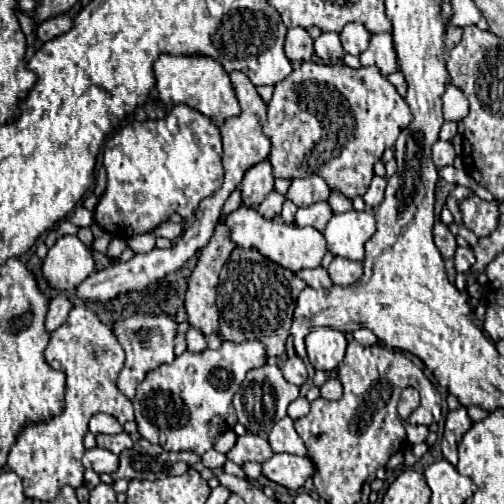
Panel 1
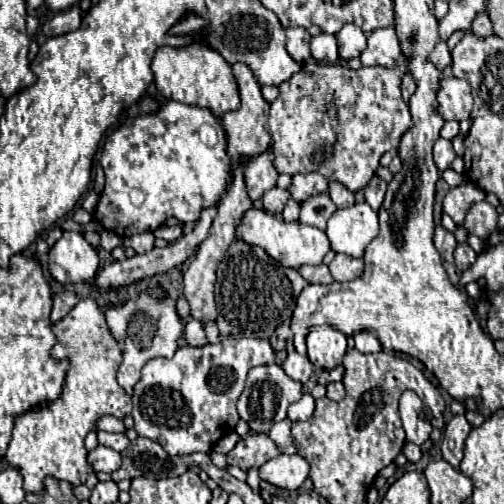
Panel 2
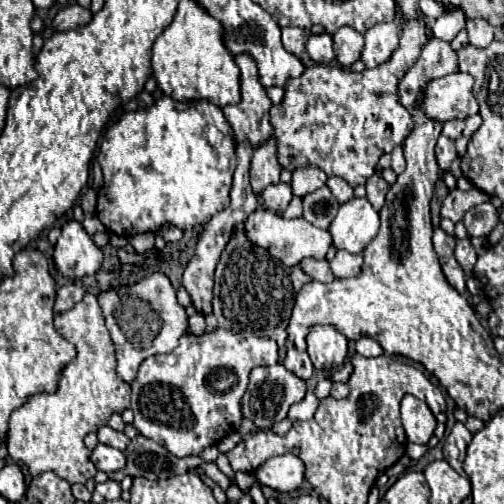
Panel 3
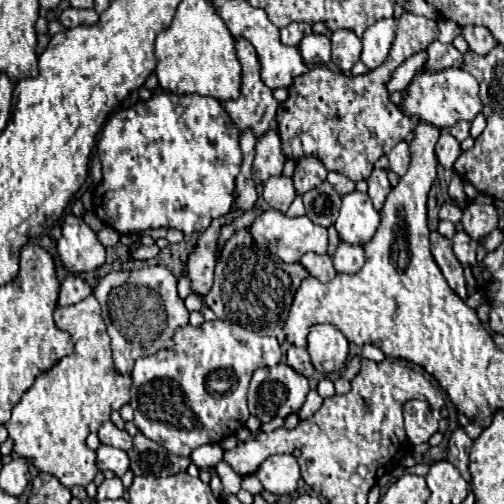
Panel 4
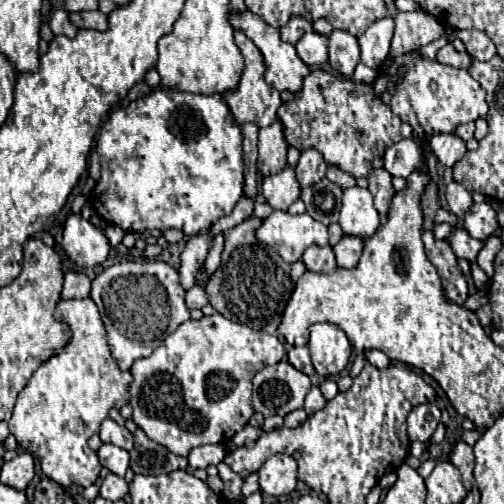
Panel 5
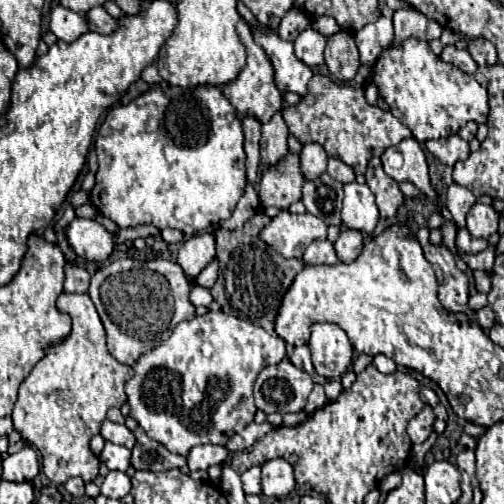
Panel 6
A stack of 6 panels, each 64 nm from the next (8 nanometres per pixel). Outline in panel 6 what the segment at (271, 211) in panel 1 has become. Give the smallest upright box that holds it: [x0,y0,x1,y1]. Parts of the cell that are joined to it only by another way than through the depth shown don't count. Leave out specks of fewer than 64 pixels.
[260,152,304,210]

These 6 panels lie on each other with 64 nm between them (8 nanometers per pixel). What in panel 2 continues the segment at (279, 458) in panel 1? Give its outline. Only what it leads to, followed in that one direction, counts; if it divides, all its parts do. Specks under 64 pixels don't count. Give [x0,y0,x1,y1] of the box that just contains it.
[260,454,310,490]

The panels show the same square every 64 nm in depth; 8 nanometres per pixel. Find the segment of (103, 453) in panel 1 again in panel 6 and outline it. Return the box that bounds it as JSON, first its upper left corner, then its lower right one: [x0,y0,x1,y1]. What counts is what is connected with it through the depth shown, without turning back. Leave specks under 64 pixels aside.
[100,442,130,472]

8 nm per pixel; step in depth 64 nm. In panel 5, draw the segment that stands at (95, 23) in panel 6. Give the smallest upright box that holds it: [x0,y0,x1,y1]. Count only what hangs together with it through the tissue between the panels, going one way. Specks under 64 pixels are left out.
[68,10,108,30]

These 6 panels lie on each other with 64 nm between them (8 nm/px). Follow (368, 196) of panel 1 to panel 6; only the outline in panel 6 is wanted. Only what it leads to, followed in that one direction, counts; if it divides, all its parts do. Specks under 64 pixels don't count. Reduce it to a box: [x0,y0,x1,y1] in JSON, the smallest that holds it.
[366,166,404,218]

